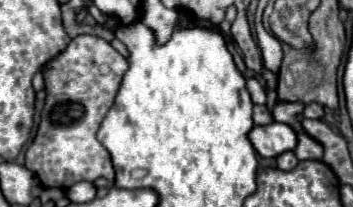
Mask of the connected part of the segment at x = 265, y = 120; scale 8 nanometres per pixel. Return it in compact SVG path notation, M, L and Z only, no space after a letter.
M254 105L254 123L256 125L268 125L272 121L274 121L274 117L266 105Z

